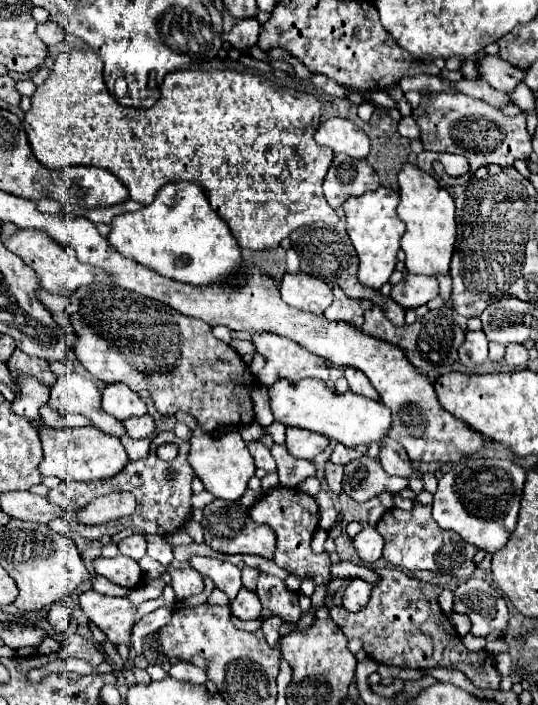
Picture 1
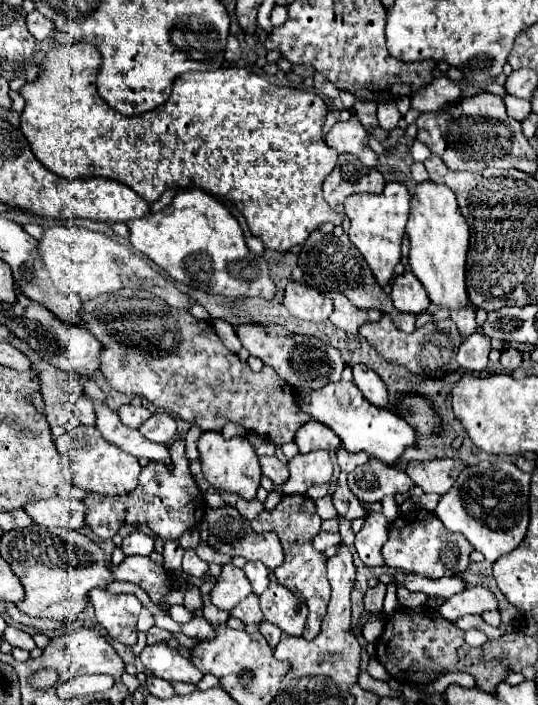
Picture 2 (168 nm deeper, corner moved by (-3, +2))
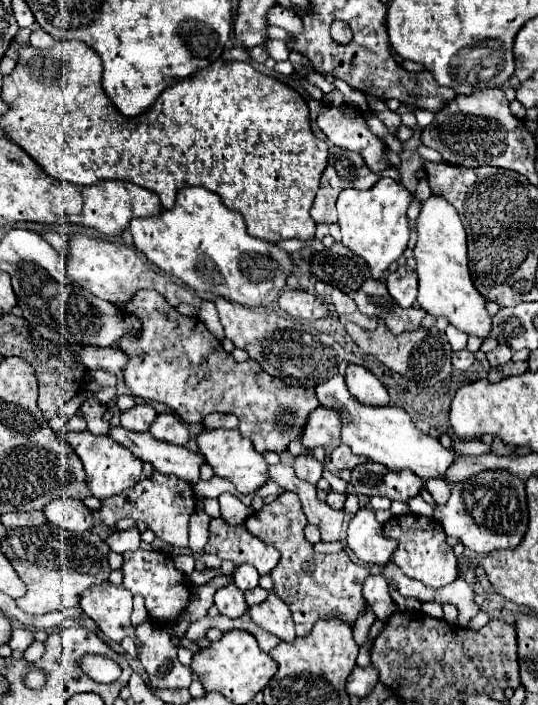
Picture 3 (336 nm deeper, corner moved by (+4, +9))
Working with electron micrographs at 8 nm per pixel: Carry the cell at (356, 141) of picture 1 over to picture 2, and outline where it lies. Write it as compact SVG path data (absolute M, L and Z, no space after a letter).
M357 118L349 122L337 122L325 136L325 144L335 148L337 152L357 156L365 166L375 166L377 154L369 148L367 132Z

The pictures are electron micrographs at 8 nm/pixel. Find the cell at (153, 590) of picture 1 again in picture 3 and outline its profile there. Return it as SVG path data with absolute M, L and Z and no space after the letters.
M146 621L135 628L135 634L144 643L144 647L140 649L140 663L148 671L152 689L186 689L192 683L192 671L178 661L178 648L172 644L171 636L164 628L152 625L152 621Z

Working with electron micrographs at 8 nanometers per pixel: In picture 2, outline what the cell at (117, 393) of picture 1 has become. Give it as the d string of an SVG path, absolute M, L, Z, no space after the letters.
M123 404L119 408L119 418L125 426L129 428L139 428L139 424L143 424L147 418L151 416L151 412L145 406L133 406L133 404Z

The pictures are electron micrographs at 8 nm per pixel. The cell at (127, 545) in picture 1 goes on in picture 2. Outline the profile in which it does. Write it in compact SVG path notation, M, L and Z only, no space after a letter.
M133 532L129 536L123 538L123 544L121 544L121 550L131 556L131 554L137 554L137 556L149 556L153 552L153 538L147 536L147 534L141 534L141 532Z

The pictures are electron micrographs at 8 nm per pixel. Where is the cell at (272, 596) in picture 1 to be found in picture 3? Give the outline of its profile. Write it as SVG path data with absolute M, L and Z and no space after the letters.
M270 593L264 603L250 607L248 615L252 617L252 621L258 627L262 627L264 631L276 635L278 639L282 639L286 643L294 641L296 633L294 633L294 621L292 621L290 609L274 593Z

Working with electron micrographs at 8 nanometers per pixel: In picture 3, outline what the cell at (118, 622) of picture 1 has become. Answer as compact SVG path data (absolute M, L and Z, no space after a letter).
M110 581L92 585L80 593L80 607L112 641L122 641L130 636L136 647L141 645L130 623L132 593L128 589L116 587Z

